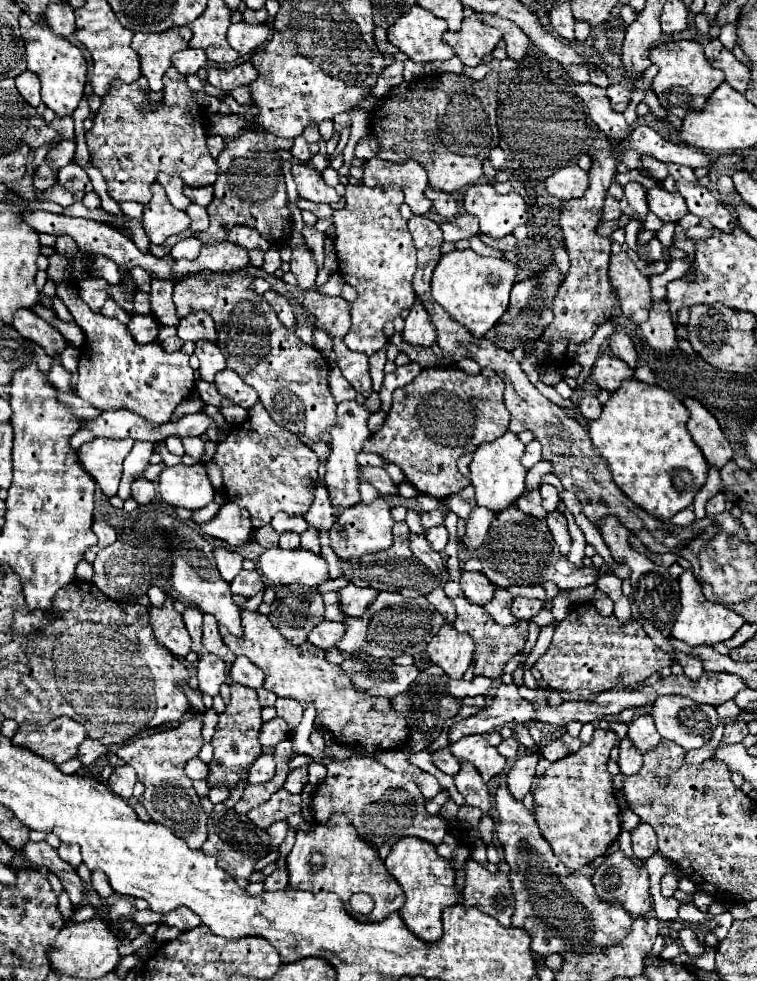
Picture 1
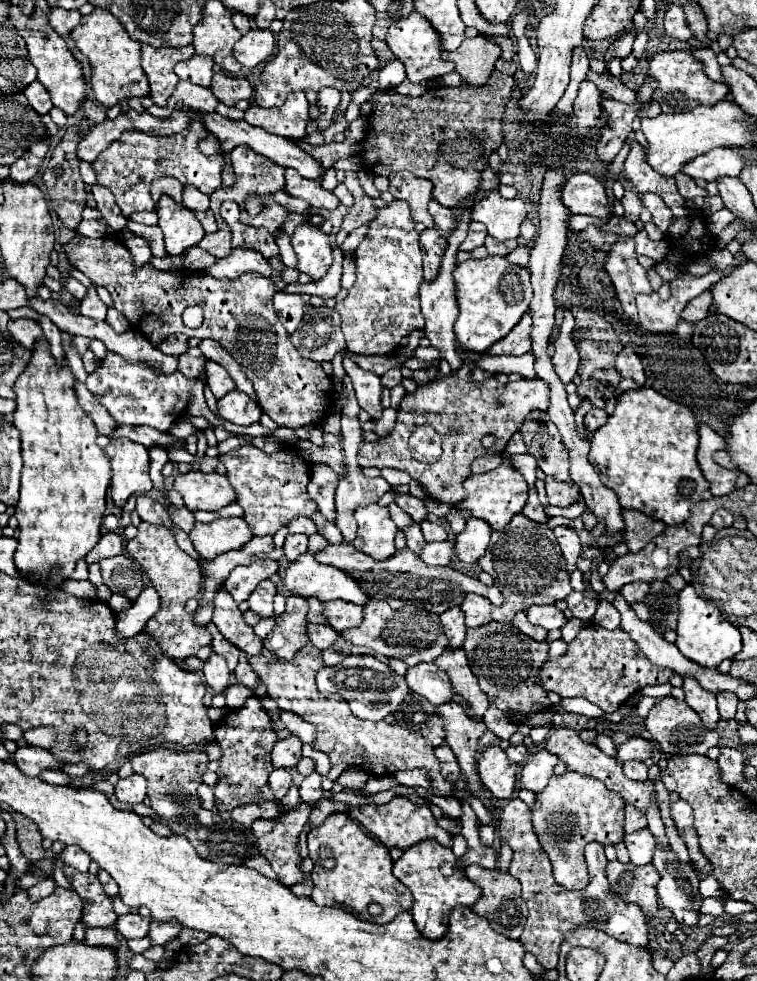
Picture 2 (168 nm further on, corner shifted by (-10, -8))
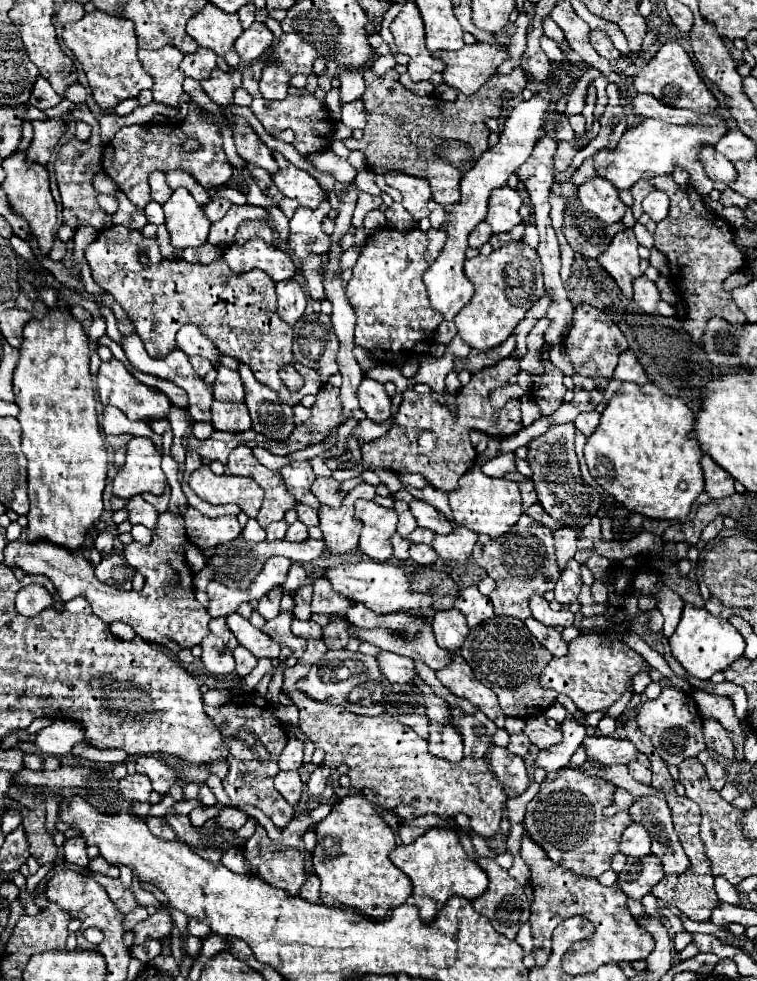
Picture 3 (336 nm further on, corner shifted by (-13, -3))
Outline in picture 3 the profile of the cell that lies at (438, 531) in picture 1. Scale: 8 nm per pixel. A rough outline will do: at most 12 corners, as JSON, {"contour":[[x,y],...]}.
{"contour":[[412,543],[410,559],[418,565],[434,565],[438,553],[432,545]]}

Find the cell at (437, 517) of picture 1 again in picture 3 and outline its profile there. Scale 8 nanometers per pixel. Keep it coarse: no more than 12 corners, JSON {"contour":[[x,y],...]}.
{"contour":[[416,527],[408,541],[426,543],[434,541],[434,531]]}

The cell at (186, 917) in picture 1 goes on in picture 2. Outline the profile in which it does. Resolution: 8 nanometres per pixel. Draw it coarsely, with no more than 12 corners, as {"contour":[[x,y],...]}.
{"contour":[[151,920],[147,938],[163,946],[181,932],[179,922]]}

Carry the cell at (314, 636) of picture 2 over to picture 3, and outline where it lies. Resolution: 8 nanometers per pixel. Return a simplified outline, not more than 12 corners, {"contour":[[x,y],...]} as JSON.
{"contour":[[292,621],[292,633],[304,639],[322,639],[316,621]]}

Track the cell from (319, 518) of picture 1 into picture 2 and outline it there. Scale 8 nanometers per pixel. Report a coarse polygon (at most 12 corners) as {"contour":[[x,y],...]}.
{"contour":[[315,464],[307,492],[327,520],[335,520],[339,478]]}

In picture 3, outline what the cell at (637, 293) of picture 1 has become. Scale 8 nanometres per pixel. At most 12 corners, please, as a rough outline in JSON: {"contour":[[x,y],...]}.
{"contour":[[632,229],[616,233],[598,263],[632,299],[642,275]]}

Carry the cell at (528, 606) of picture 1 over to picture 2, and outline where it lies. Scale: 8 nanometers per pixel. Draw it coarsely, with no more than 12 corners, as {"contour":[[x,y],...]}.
{"contour":[[553,604],[531,606],[527,618],[545,630],[567,622]]}

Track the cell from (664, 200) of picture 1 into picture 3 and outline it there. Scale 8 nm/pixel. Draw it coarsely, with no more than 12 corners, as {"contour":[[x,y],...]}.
{"contour":[[652,191],[644,201],[644,213],[652,221],[668,215],[670,201],[666,193]]}

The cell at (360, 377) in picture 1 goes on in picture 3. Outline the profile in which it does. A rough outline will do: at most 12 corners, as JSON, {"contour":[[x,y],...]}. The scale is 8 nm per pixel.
{"contour":[[370,377],[358,387],[360,409],[382,423],[392,415],[384,385]]}

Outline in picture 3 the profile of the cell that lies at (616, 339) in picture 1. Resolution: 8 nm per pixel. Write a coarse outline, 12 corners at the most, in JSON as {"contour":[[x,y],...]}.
{"contour":[[630,349],[620,355],[614,379],[644,385],[648,381]]}

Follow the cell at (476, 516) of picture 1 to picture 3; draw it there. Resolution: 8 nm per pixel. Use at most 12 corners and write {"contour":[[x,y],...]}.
{"contour":[[464,525],[436,535],[432,547],[442,561],[468,561],[478,533]]}

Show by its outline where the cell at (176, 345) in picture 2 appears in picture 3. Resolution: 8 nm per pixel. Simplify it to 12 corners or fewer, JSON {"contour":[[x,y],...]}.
{"contour":[[184,325],[176,345],[190,357],[216,363],[218,349],[196,325]]}

